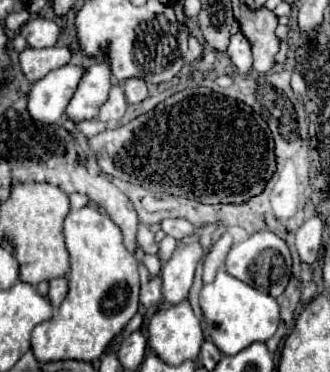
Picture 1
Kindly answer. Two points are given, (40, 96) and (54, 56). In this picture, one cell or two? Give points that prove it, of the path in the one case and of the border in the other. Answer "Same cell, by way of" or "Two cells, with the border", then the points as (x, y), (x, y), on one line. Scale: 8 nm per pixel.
Two cells, with the border (36, 82), (43, 79), (45, 75), (48, 75), (55, 69), (60, 69), (61, 67), (63, 67), (63, 65), (68, 65), (72, 62)

